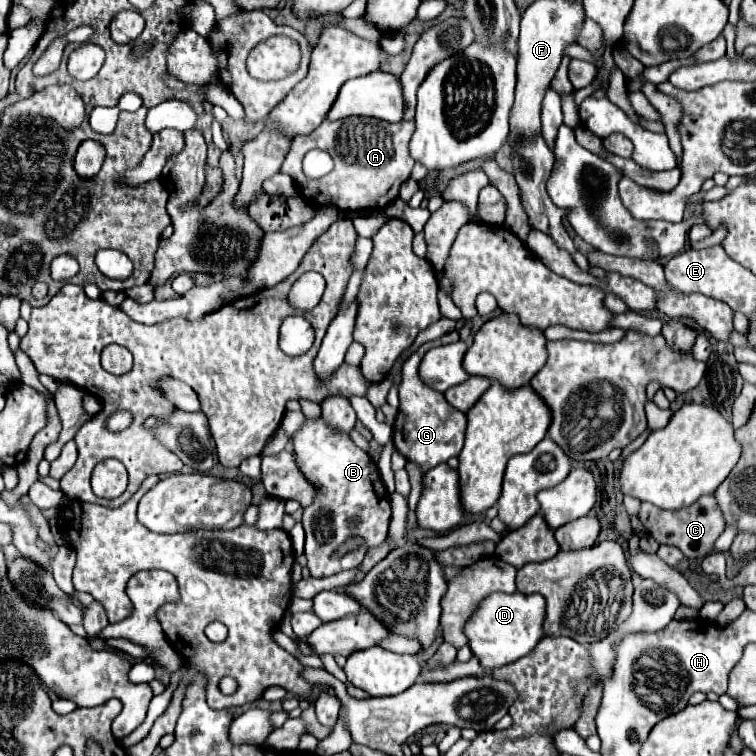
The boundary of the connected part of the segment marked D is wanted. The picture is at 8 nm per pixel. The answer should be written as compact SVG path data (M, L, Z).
M496 592L484 600L484 606L476 610L466 626L466 636L472 652L480 658L486 670L506 666L518 658L530 654L536 644L544 638L544 618L546 618L546 600L540 594L504 594Z

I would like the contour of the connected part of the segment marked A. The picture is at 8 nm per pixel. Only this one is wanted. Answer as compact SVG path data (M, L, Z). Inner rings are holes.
M356 116L342 120L324 120L312 134L294 138L290 152L282 164L282 172L292 176L292 180L300 188L300 194L314 206L336 202L340 210L380 210L398 198L400 186L412 176L414 162L408 154L412 130L414 122L366 122L366 118ZM314 148L326 150L334 158L334 170L318 180L306 178L306 174L302 172L302 158L308 150ZM306 188L308 192L318 192L318 196L306 194Z

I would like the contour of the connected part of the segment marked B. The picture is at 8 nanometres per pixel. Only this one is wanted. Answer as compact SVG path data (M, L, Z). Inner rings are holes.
M322 418L316 422L306 420L306 424L292 438L292 450L308 480L320 490L316 502L304 508L302 518L302 526L306 532L304 554L308 560L310 574L314 578L322 578L360 566L366 552L372 546L380 546L386 540L390 526L390 496L382 484L376 462L364 450L360 450L350 436L336 434L336 430L328 430ZM352 516L360 518L360 526L354 534L346 528L346 522ZM352 536L362 538L362 544L346 552L344 556L338 556L336 550Z

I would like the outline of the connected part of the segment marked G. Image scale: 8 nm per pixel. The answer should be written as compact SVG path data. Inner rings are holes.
M448 332L444 336L440 336L438 340L426 342L422 344L402 366L402 382L398 386L399 390L399 410L398 418L394 422L394 446L396 450L408 460L420 466L420 472L426 474L428 470L432 470L434 466L446 462L452 456L458 456L464 444L464 436L466 436L466 414L456 410L454 406L448 404L448 400L444 398L442 392L426 386L420 380L418 374L418 366L424 358L424 354L436 346L444 346L444 344L452 344L456 342L460 336L458 332Z

